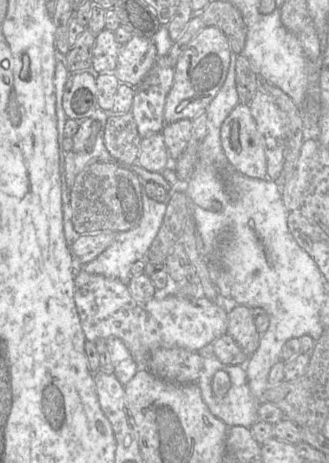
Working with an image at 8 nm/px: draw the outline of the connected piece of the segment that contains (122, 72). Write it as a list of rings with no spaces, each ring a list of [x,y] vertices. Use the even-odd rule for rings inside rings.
[[[133,35],[133,37],[127,43],[120,46],[118,53],[118,64],[113,73],[116,75],[120,83],[135,87],[150,72],[157,59],[157,49],[152,38]]]

